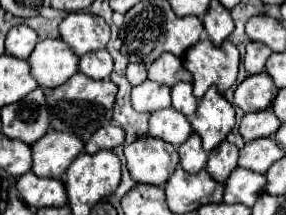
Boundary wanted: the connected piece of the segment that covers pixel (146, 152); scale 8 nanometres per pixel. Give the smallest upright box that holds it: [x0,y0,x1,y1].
[125,138,179,186]

